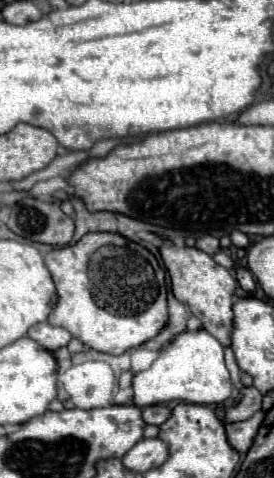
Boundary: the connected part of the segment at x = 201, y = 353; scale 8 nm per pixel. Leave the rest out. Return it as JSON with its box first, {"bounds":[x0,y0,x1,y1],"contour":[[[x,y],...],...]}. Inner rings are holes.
{"bounds":[132,330,232,408],"contour":[[[206,330],[182,332],[178,334],[168,348],[164,348],[154,364],[138,372],[132,380],[134,386],[134,404],[144,408],[152,404],[168,404],[168,402],[190,402],[190,404],[222,404],[232,394],[232,380],[224,366],[224,350],[222,344],[210,336]]]}

